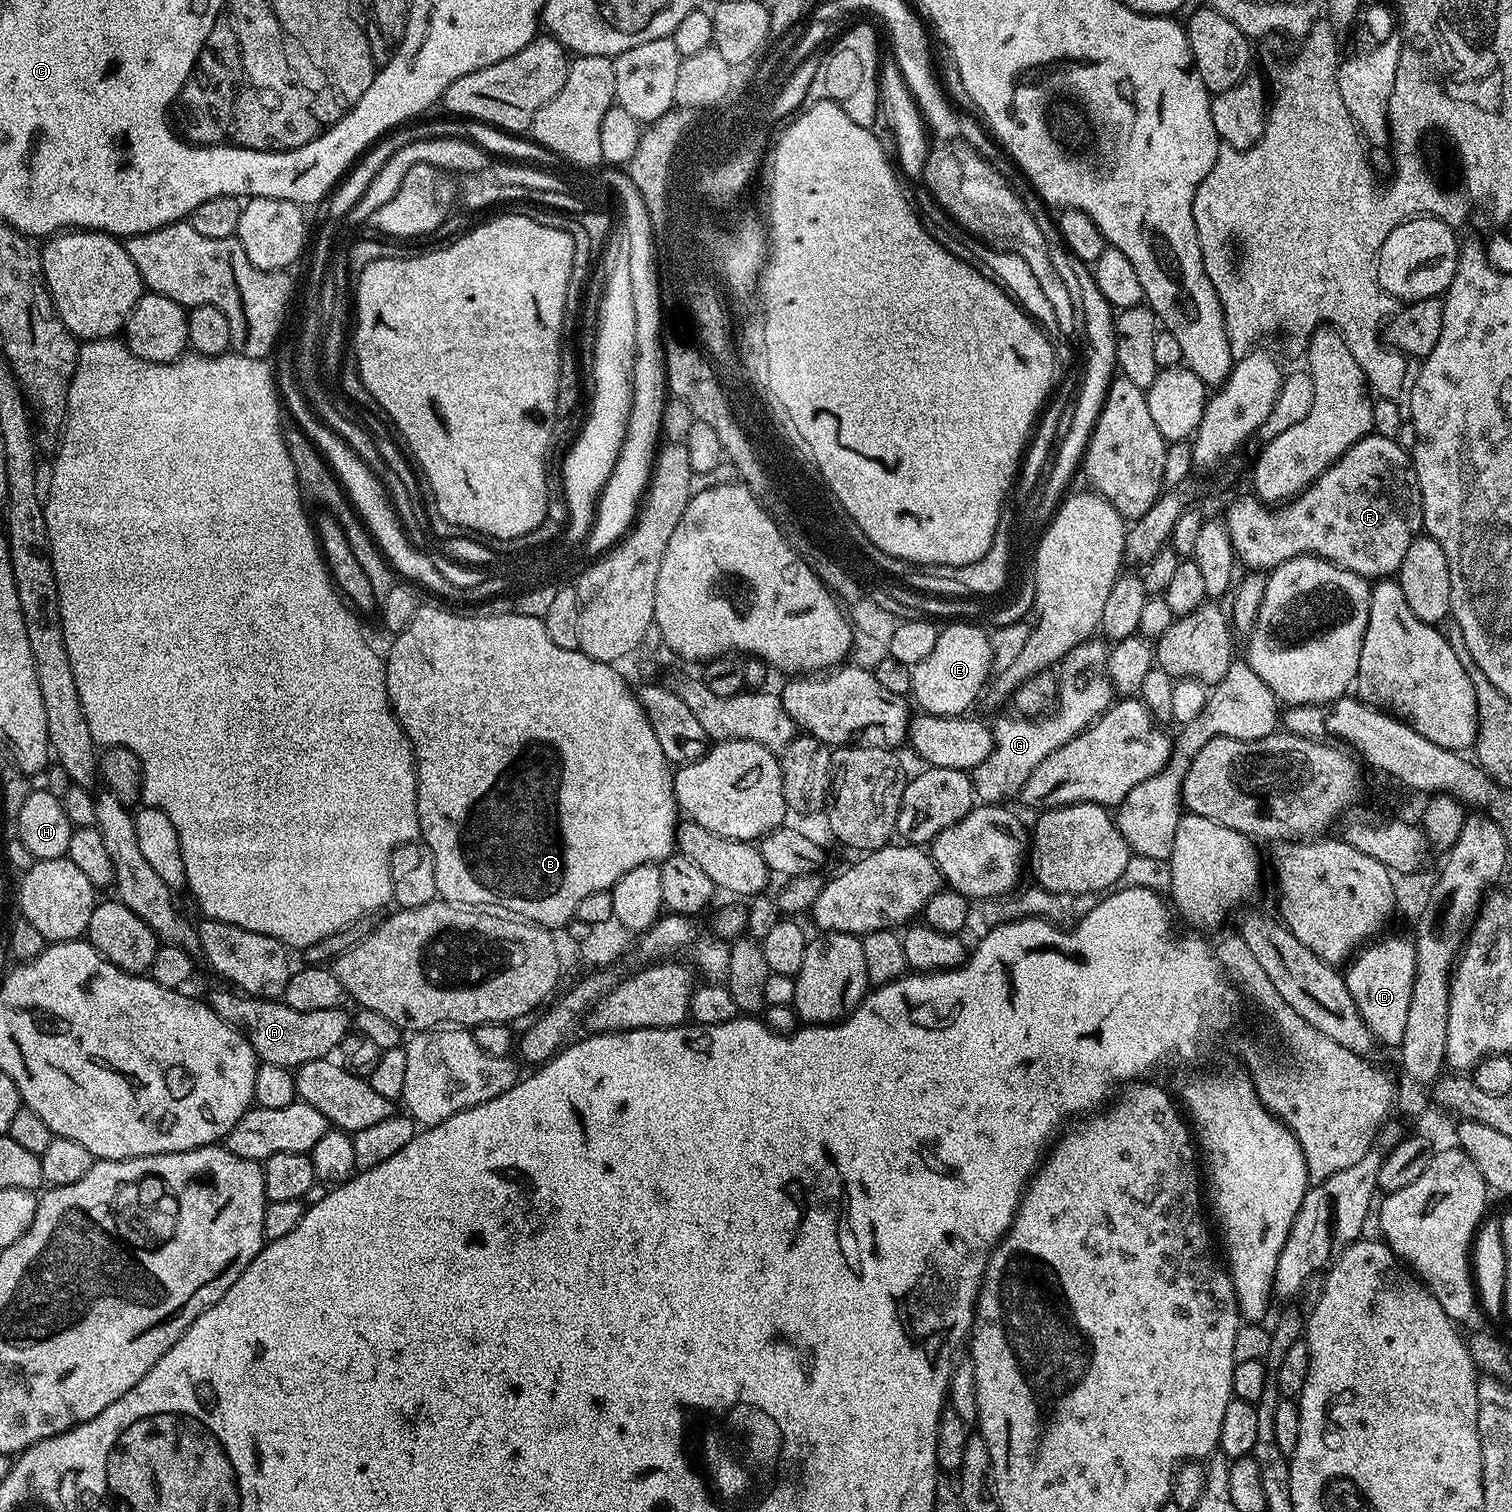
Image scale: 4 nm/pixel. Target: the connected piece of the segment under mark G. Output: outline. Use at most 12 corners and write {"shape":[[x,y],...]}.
{"shape":[[1109,645],[1058,665],[1054,710],[991,725],[970,772],[981,805],[1019,797],[1035,767],[1114,703]]}

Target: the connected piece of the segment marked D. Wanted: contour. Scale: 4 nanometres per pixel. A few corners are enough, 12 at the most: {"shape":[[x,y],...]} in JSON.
{"shape":[[1383,936],[1343,978],[1373,1039],[1396,1050],[1414,990],[1416,945]]}

